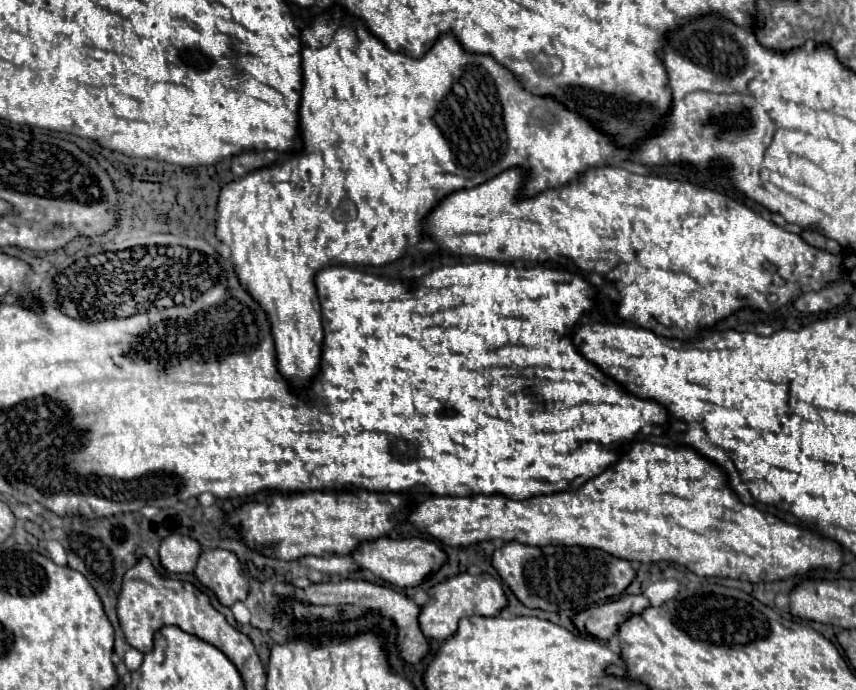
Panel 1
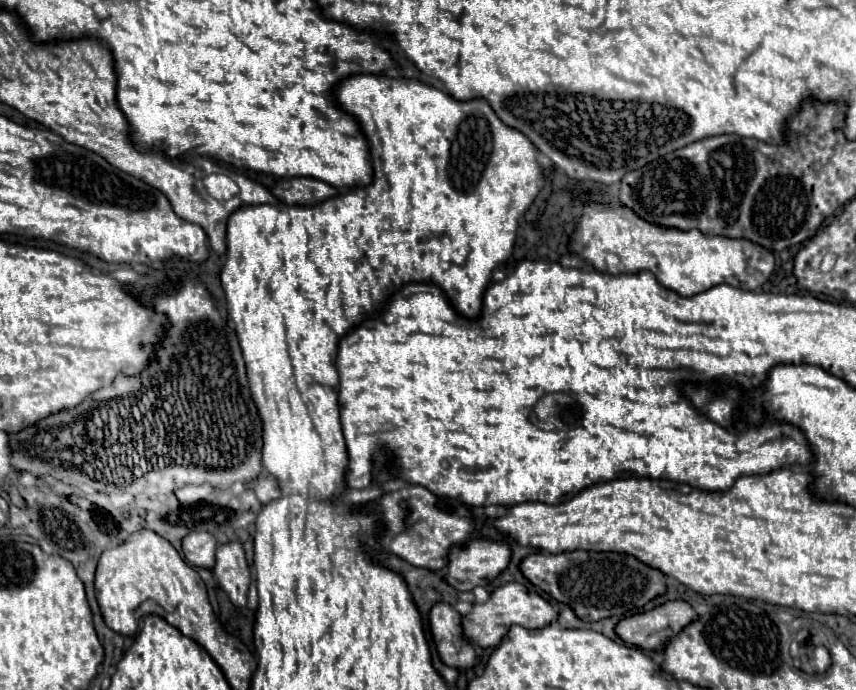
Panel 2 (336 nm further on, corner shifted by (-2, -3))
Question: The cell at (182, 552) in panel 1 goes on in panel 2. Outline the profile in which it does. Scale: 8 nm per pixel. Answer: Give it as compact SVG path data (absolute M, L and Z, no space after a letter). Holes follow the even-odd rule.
M194 531L190 535L184 537L182 541L182 551L188 563L196 565L196 567L206 567L212 569L214 567L214 553L216 553L216 539L214 535L206 533L206 531Z

